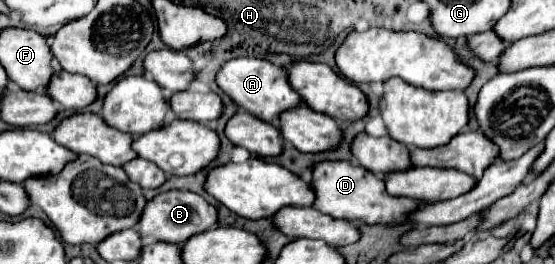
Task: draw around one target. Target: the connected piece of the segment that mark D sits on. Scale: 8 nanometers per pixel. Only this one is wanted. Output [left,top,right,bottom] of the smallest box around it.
[310,160,418,224]

